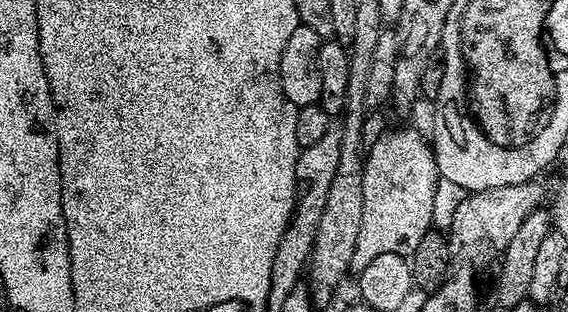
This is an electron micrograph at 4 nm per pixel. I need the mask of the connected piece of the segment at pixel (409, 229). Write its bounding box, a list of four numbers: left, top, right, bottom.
[351,127,439,273]

